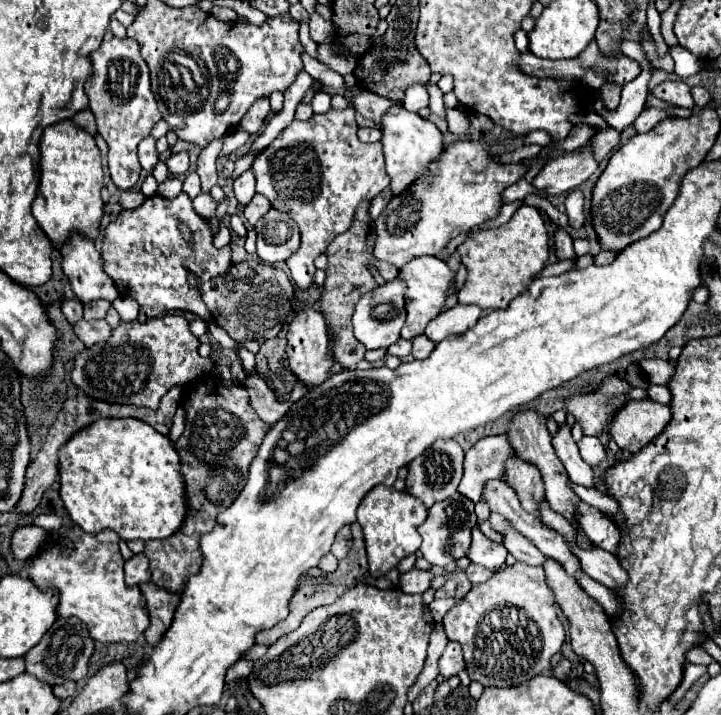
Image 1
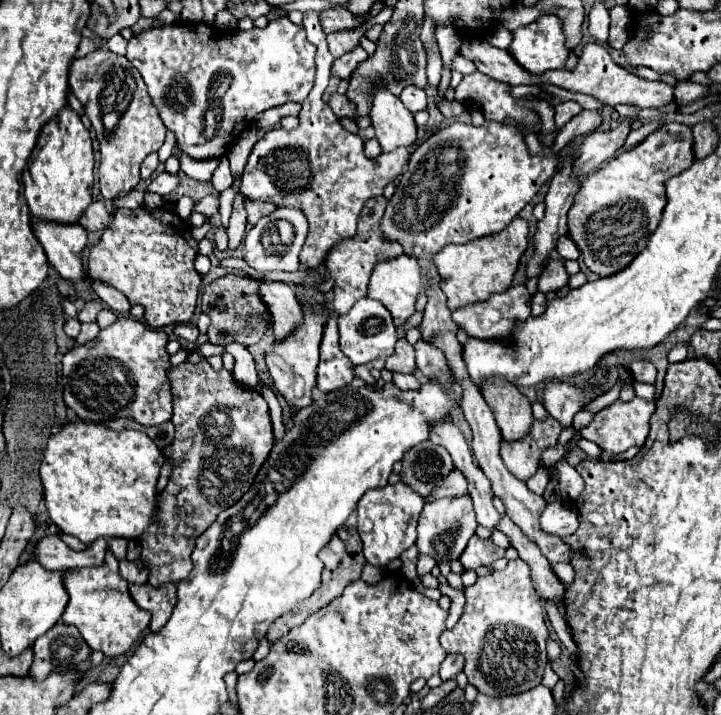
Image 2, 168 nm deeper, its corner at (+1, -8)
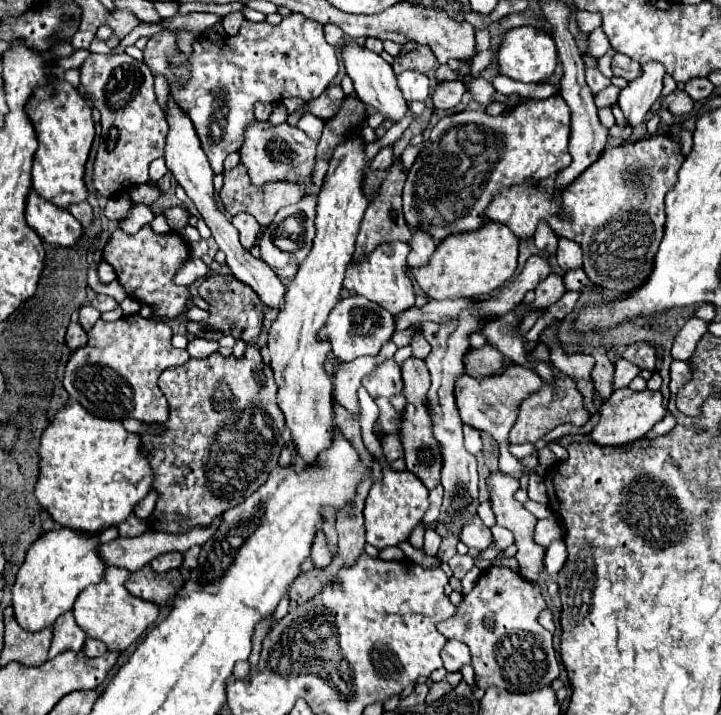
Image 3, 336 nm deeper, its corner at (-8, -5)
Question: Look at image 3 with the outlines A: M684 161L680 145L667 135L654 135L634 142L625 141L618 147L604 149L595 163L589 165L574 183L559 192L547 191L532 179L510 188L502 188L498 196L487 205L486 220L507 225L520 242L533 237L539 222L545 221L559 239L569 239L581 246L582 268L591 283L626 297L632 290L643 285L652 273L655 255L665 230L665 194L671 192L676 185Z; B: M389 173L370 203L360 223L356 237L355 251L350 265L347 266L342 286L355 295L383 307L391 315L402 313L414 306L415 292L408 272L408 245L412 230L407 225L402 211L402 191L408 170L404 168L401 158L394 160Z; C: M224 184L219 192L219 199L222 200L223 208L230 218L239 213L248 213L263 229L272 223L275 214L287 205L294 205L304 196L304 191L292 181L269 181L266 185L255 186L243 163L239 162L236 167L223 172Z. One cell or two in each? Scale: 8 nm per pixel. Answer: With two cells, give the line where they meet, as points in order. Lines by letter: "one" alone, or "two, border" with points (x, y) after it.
A: one
B: two, border (407, 244), (397, 240), (390, 240), (379, 244), (364, 258), (352, 260)
C: one

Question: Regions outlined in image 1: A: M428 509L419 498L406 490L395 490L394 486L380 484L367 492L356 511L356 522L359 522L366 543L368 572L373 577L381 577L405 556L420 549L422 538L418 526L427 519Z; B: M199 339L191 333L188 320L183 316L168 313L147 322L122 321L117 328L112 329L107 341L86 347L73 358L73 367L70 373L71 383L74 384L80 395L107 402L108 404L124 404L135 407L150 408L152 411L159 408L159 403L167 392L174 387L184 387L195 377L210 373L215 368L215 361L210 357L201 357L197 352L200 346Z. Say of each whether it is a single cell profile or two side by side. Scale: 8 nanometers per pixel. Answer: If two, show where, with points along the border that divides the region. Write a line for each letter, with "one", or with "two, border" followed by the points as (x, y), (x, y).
A: one
B: one

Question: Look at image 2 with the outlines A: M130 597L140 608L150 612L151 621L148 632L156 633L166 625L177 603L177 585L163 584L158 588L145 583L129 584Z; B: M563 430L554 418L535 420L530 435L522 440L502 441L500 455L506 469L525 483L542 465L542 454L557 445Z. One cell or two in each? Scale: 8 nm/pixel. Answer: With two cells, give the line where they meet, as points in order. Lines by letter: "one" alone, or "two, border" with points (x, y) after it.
A: one
B: one

